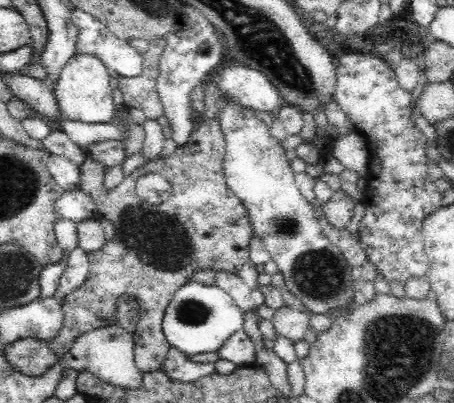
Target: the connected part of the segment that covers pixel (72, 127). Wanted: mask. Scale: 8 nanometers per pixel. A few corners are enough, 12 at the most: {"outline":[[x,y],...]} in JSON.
{"outline":[[66,119],[63,131],[81,147],[122,141],[114,123],[86,124]]}

